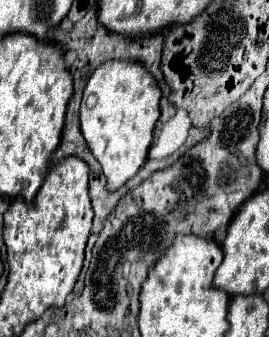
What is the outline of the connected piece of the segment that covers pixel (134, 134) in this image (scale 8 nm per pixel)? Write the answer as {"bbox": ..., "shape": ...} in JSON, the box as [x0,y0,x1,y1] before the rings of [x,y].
{"bbox":[80,60,160,192],"shape":[[[110,60],[90,76],[82,94],[80,128],[88,148],[102,166],[106,190],[114,192],[122,188],[146,162],[154,124],[160,116],[158,102],[160,88],[156,80],[142,64],[134,64],[132,60]]]}

